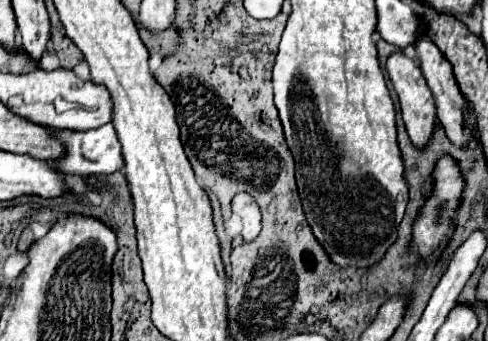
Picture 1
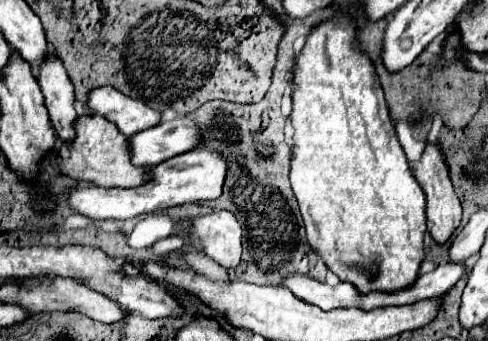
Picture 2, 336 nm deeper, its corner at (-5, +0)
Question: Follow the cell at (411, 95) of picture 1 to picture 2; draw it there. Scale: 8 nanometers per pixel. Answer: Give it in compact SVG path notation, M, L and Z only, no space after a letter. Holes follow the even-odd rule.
M426 142L426 148L420 156L420 160L414 162L414 176L418 180L418 184L422 186L424 194L426 194L426 218L428 218L428 232L432 234L432 238L438 244L444 244L454 230L460 226L460 218L462 218L462 206L458 196L454 194L454 186L450 182L448 176L448 166L444 162L442 150L436 142Z

